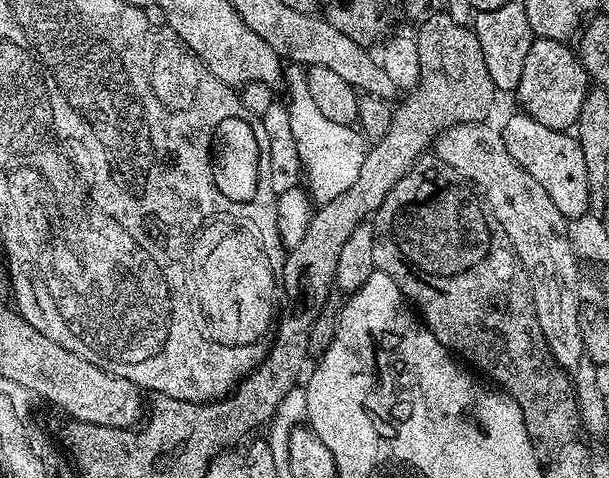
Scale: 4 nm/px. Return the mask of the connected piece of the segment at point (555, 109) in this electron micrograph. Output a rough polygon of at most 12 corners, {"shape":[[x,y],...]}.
{"shape":[[533,39],[514,93],[525,114],[575,129],[590,87],[563,40]]}

